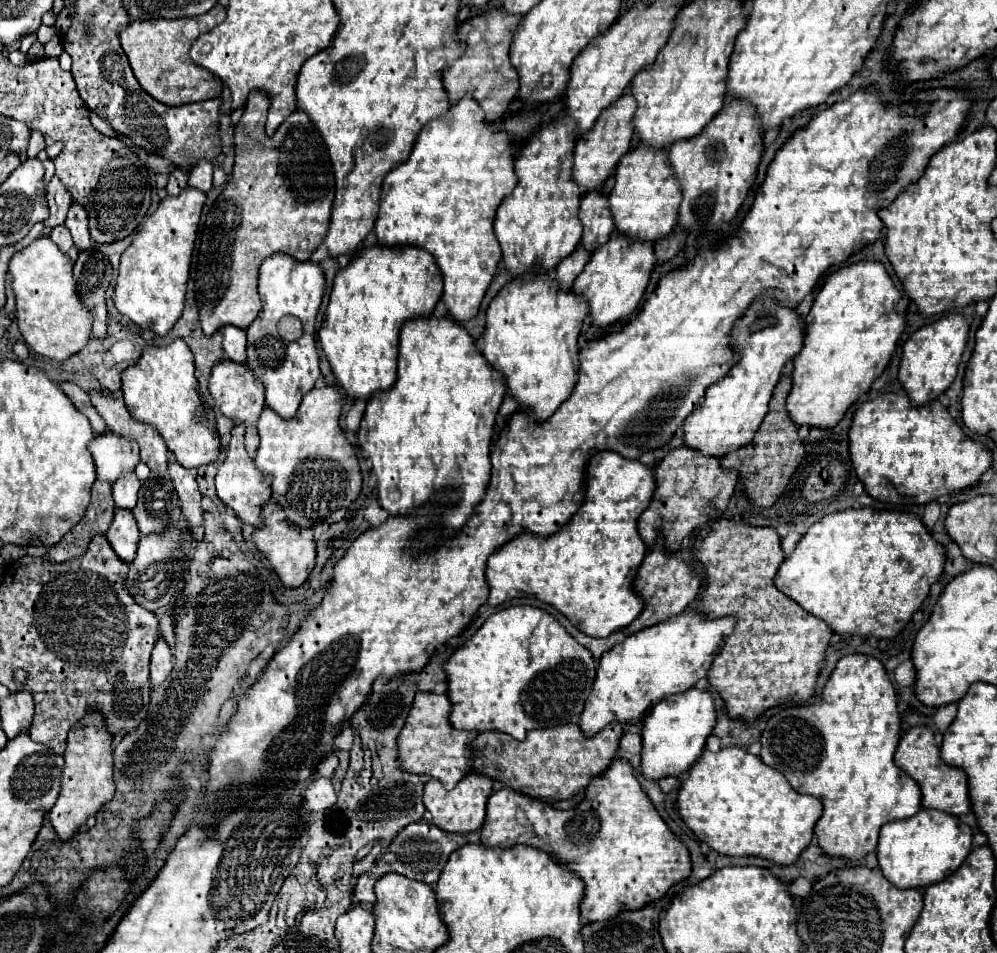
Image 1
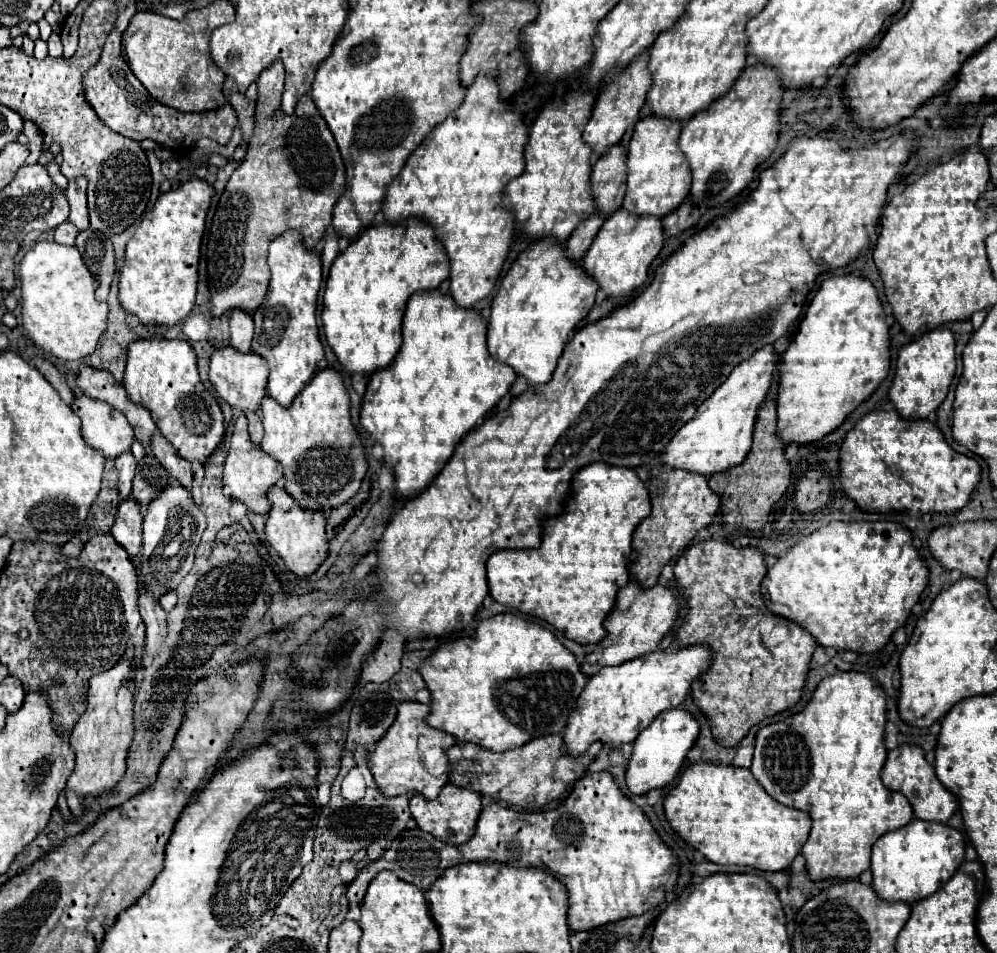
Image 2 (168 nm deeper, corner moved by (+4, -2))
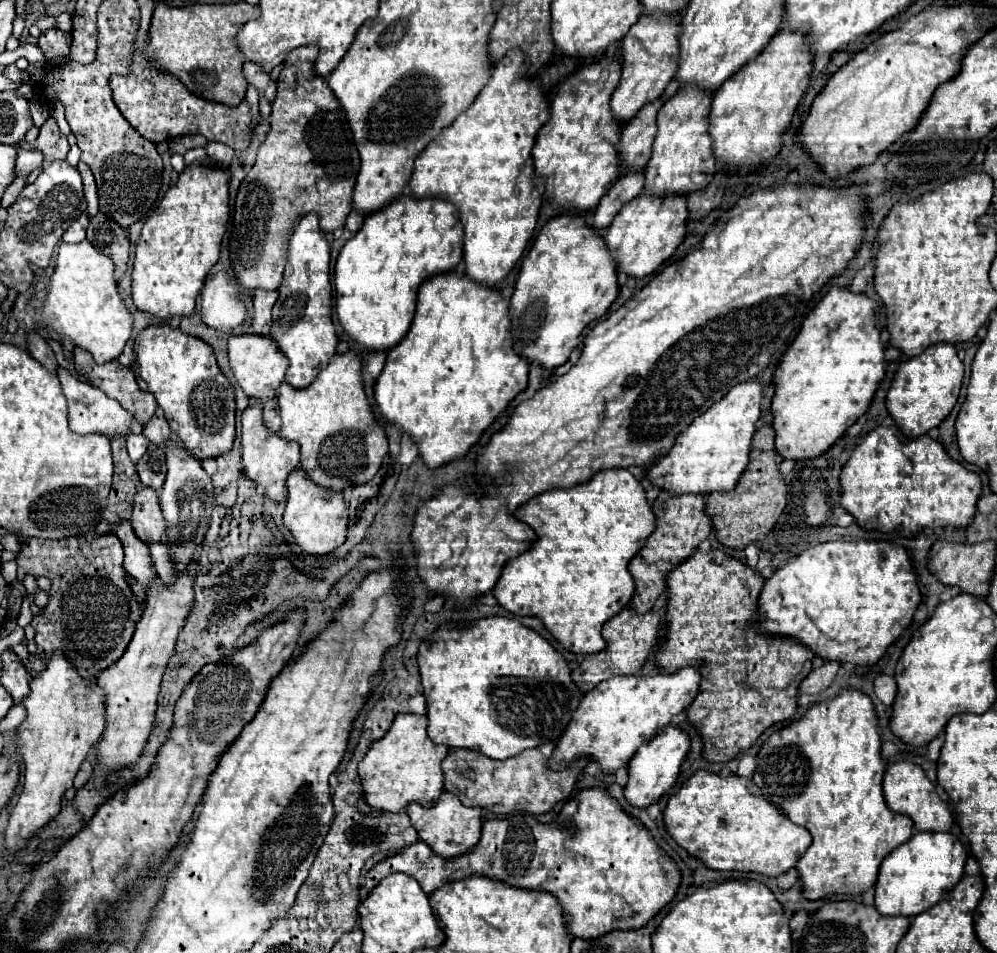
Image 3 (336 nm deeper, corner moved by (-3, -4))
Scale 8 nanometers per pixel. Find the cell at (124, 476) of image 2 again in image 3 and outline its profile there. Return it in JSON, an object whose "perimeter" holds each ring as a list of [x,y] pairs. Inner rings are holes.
{"perimeter":[[[129,435],[127,437],[127,451],[133,463],[139,463],[139,459],[143,457],[143,453],[147,451],[149,441],[143,435]]]}

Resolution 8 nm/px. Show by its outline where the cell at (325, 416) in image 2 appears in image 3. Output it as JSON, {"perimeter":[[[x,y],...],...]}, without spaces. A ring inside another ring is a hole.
{"perimeter":[[[347,351],[343,355],[335,355],[307,389],[293,389],[287,383],[283,383],[279,387],[277,403],[283,419],[279,437],[299,443],[301,469],[307,473],[307,477],[313,483],[325,487],[325,491],[345,491],[345,487],[349,485],[357,487],[375,477],[387,453],[387,437],[385,431],[375,423],[369,401],[365,397],[363,381],[361,381],[361,357],[357,353]]]}

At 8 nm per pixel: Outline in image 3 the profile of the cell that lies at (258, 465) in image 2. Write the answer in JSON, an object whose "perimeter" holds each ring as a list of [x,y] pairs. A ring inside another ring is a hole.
{"perimeter":[[[249,405],[241,417],[241,457],[243,457],[243,473],[255,485],[265,489],[265,497],[271,501],[283,501],[287,497],[285,481],[289,473],[299,465],[299,445],[293,441],[281,439],[277,433],[269,433],[261,419],[261,405]]]}

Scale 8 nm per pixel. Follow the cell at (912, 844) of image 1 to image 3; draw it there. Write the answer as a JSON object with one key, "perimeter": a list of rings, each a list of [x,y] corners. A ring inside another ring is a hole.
{"perimeter":[[[915,831],[909,841],[893,849],[881,867],[875,883],[875,907],[881,915],[919,915],[943,901],[955,883],[963,877],[967,851],[965,845],[953,833]]]}

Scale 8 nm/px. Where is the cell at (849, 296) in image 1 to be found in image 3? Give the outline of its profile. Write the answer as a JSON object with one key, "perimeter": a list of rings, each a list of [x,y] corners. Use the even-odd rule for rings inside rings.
{"perimeter":[[[831,287],[829,293],[821,299],[821,303],[803,321],[803,327],[801,327],[799,335],[795,337],[795,341],[789,345],[789,349],[781,357],[781,365],[779,365],[779,369],[775,371],[775,377],[773,377],[773,381],[777,383],[777,389],[775,389],[775,397],[773,397],[771,409],[773,409],[773,429],[777,433],[775,435],[775,449],[777,449],[777,453],[781,457],[785,457],[785,459],[811,459],[811,457],[817,457],[817,455],[825,453],[845,433],[845,429],[851,427],[867,411],[867,407],[869,407],[869,403],[871,403],[879,383],[885,377],[885,345],[881,343],[881,333],[877,329],[875,305],[877,303],[873,299],[869,299],[865,293],[853,293],[847,287]]]}

